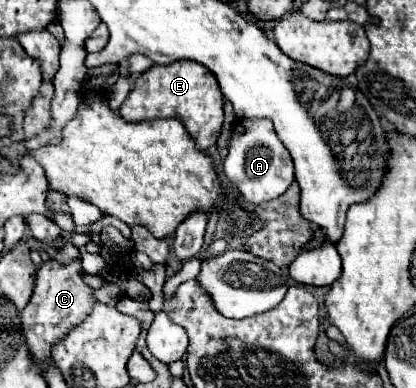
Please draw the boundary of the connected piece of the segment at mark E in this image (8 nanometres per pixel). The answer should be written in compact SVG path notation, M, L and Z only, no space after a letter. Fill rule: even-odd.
M178 60L168 66L152 66L134 80L128 98L120 106L120 116L126 122L144 122L156 118L178 118L186 126L188 134L196 140L200 150L208 150L216 144L220 126L224 120L224 98L214 74L198 62Z

